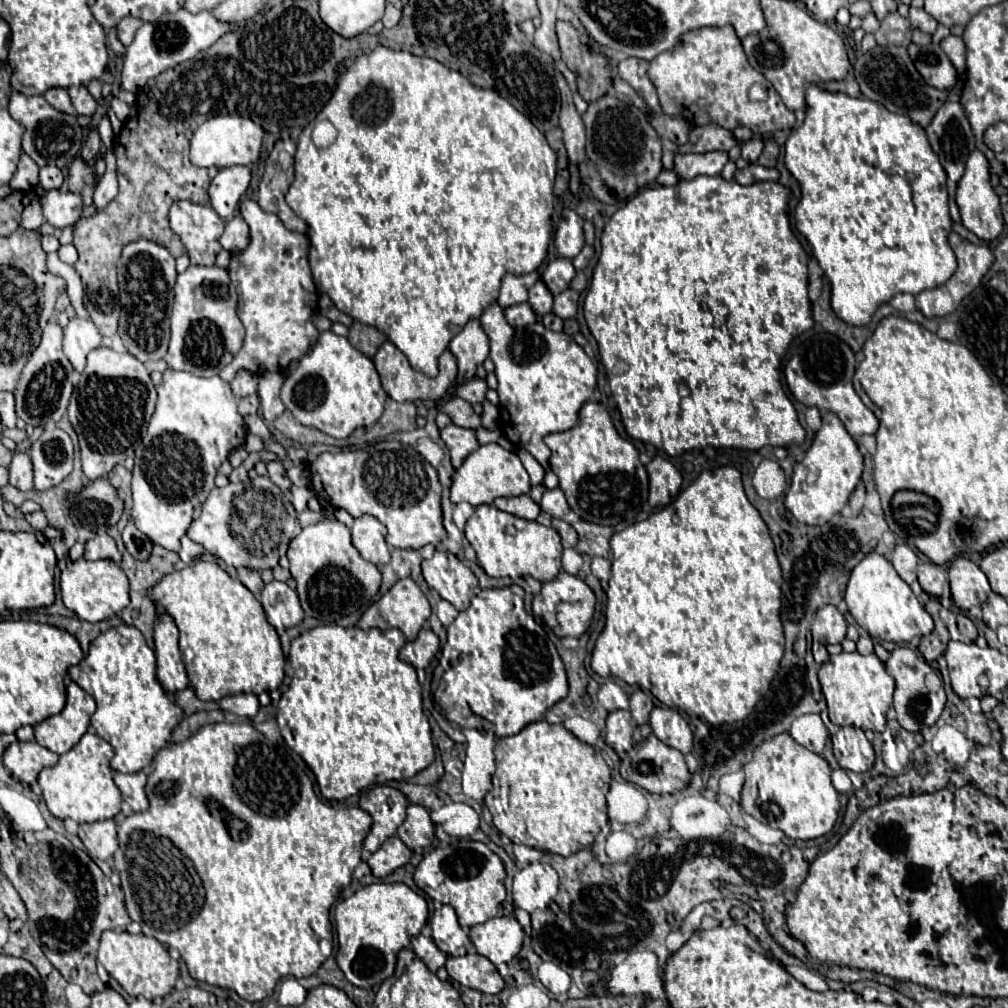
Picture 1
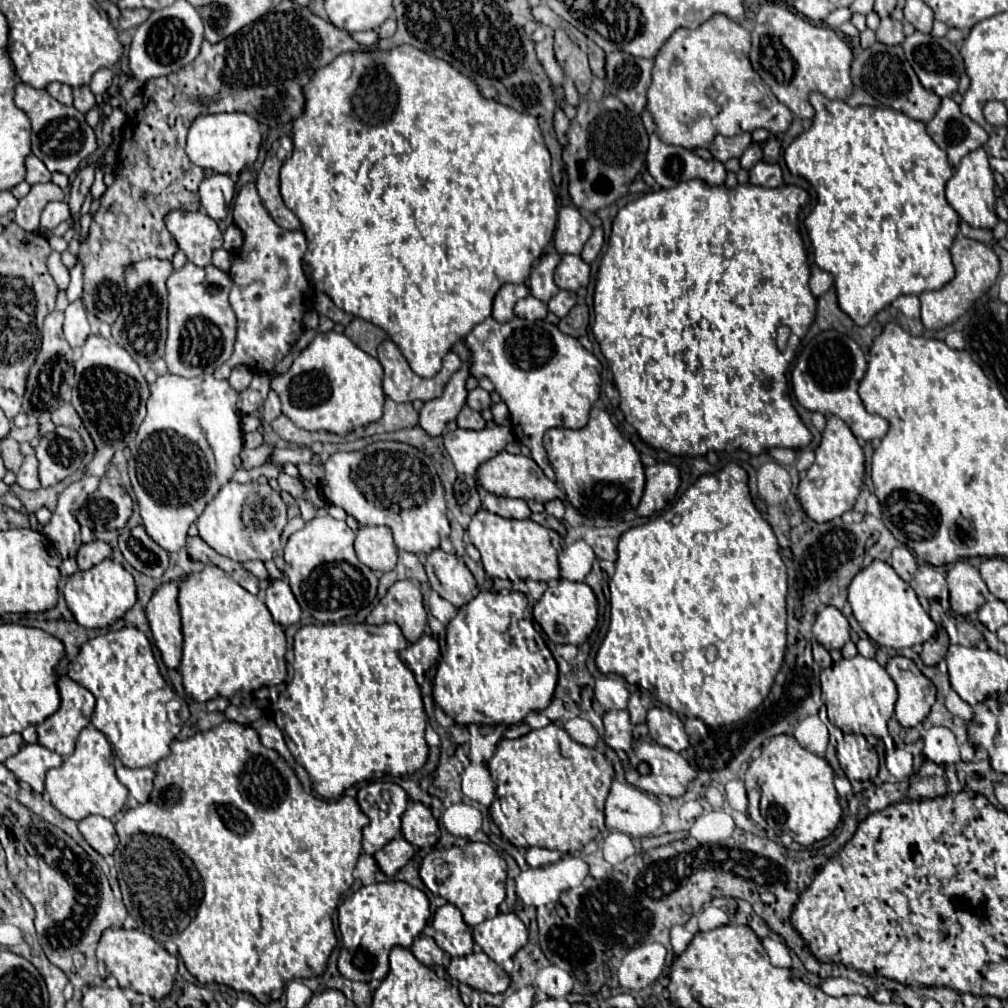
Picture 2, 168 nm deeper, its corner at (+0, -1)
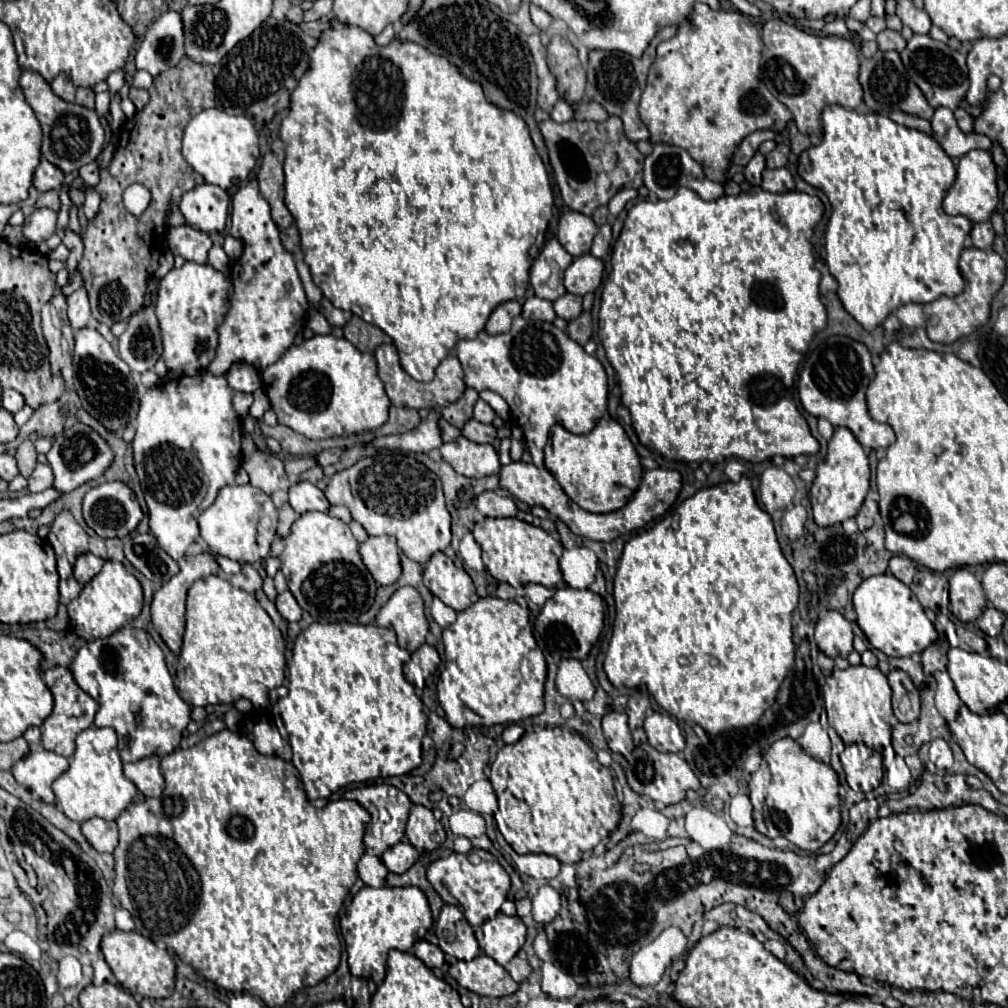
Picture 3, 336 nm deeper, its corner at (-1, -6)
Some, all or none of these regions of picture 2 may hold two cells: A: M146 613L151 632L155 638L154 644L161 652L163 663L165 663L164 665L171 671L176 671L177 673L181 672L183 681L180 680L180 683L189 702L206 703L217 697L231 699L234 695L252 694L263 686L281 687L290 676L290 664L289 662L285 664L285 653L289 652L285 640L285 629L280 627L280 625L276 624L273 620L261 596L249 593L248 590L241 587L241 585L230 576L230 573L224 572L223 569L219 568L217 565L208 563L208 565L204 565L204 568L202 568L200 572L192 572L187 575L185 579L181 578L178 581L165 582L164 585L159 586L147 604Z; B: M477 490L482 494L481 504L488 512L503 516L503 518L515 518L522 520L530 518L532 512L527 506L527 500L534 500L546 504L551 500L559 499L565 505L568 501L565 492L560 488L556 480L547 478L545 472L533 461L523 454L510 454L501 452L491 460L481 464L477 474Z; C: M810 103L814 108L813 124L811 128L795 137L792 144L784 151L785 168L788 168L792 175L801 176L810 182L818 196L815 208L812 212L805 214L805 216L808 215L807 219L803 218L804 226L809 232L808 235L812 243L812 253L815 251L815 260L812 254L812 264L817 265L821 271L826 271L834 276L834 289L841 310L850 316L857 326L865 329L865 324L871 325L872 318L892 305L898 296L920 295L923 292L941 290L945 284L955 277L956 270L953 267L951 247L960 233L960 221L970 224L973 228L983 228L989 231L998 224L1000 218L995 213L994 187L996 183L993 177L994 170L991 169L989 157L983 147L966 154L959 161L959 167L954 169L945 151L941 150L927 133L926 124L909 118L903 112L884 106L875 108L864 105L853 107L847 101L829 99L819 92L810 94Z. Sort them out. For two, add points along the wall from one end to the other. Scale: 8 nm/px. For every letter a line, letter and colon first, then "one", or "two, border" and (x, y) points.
A: two, border (184, 579), (179, 584), (177, 595), (183, 642), (181, 646), (181, 659), (176, 671)
B: two, border (482, 492), (517, 497), (526, 501)
C: two, border (954, 169), (944, 185), (944, 198), (960, 220)

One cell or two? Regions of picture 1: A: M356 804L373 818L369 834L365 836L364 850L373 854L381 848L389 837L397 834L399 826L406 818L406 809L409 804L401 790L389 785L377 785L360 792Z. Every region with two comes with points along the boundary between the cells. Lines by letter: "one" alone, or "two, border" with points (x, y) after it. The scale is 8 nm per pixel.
A: one

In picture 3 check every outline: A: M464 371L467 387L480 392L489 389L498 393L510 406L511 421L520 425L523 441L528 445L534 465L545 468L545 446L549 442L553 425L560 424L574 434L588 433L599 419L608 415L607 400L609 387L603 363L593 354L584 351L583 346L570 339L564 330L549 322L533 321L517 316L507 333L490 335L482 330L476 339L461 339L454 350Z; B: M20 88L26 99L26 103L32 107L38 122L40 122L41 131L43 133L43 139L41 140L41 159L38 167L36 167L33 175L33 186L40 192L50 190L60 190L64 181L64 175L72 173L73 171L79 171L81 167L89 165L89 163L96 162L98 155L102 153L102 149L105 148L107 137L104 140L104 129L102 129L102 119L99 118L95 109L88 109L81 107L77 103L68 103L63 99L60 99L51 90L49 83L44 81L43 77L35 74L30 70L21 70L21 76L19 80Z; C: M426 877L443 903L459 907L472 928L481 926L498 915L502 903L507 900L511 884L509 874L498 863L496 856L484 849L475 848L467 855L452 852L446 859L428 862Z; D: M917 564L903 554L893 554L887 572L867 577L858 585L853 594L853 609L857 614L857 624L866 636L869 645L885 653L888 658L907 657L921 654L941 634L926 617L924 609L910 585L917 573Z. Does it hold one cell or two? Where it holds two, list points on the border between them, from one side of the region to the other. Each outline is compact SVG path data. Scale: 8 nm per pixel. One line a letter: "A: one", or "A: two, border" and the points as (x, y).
A: one
B: two, border (41, 158), (47, 159), (64, 174)
C: one
D: two, border (888, 570), (896, 578), (899, 578), (909, 586)

